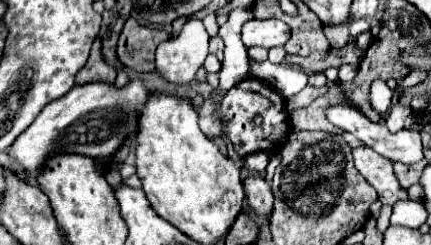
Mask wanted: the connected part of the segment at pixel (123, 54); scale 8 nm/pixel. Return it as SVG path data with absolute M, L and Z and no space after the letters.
M129 18L119 36L117 56L127 68L135 72L153 72L155 48L159 42L167 40L167 36L169 34L163 30L139 26L135 18Z

